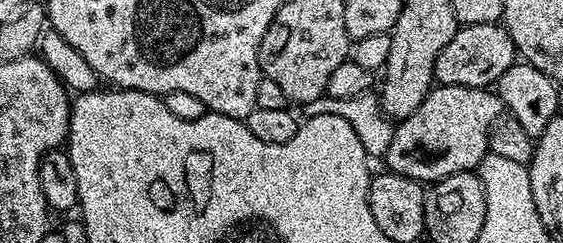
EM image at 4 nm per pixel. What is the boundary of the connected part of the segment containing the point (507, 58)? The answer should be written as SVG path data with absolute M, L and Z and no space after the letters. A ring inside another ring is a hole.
M502 24L464 25L456 28L453 39L445 43L441 55L435 60L435 81L439 85L456 85L466 89L494 86L509 67L517 63L517 50L513 39Z

